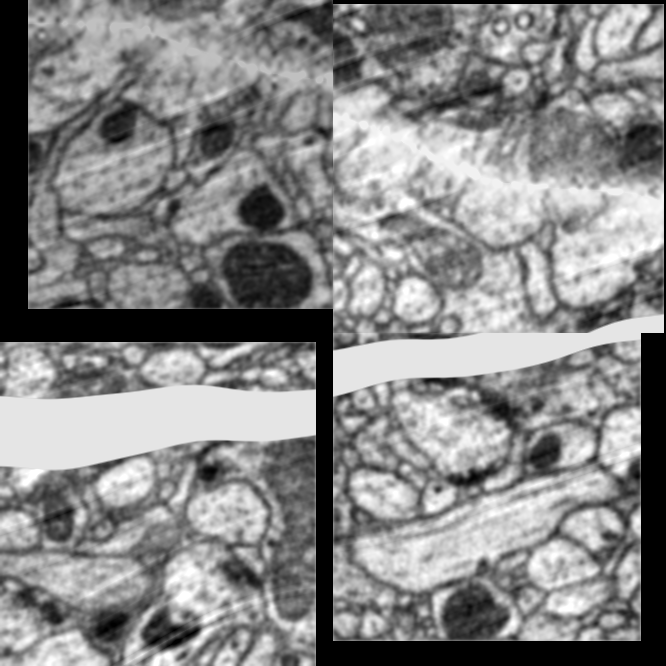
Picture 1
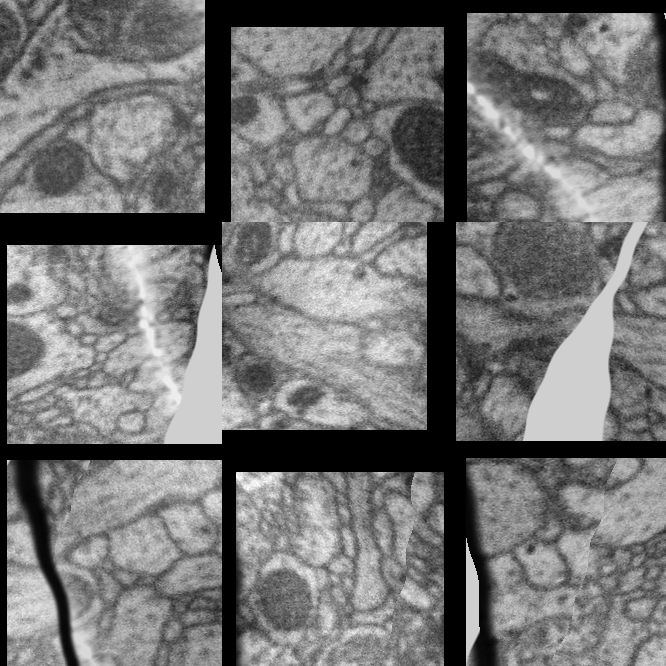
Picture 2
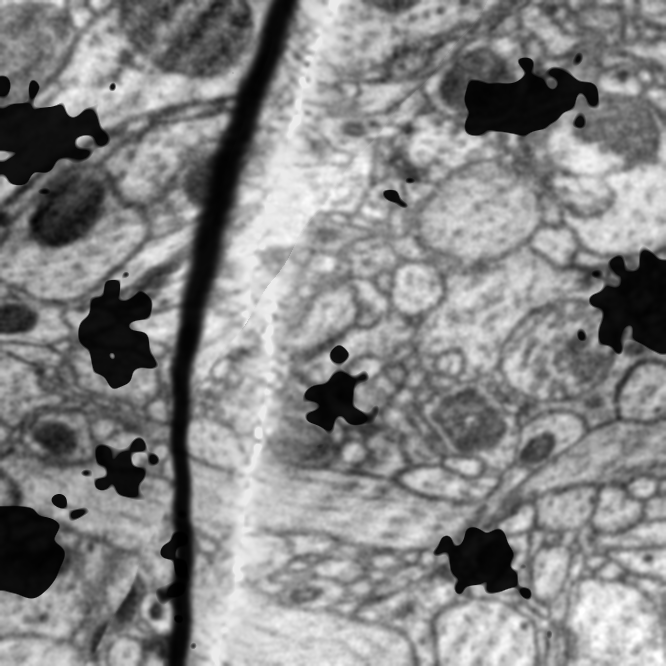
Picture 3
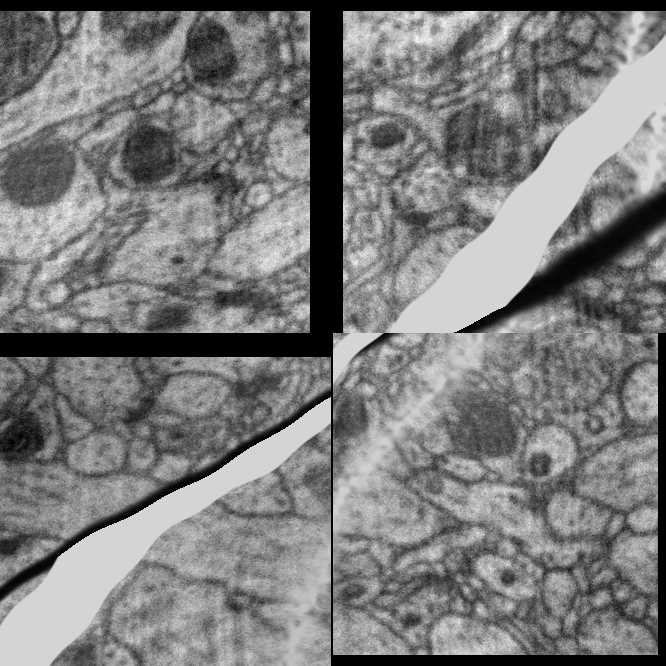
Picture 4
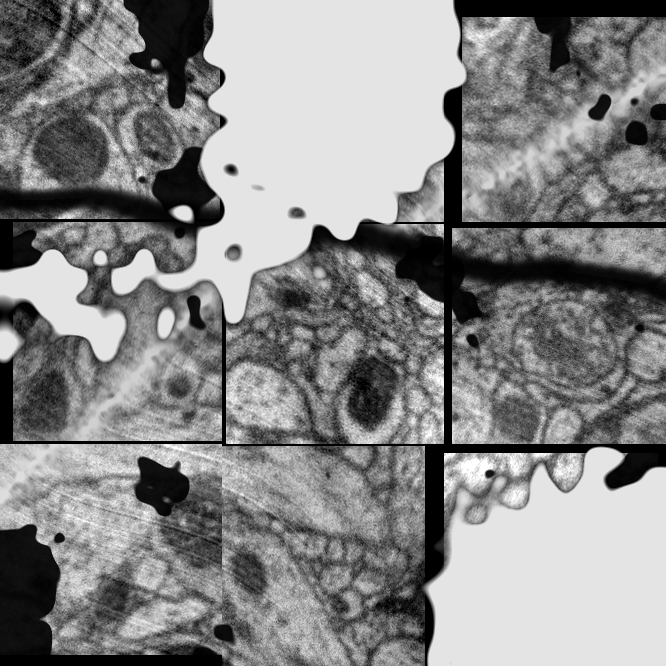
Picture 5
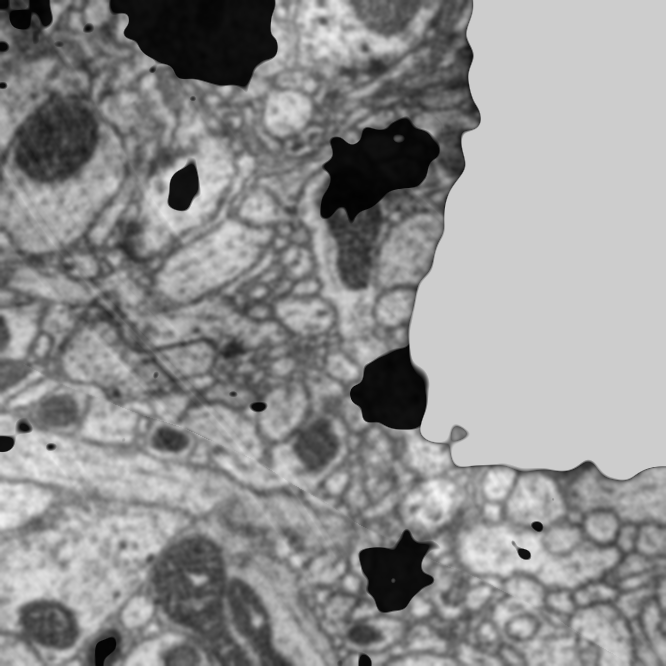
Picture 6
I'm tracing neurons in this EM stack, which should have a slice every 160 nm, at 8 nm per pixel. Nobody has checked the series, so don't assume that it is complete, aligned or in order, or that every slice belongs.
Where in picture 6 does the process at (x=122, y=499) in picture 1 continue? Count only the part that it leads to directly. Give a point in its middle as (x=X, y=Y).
(x=111, y=420)

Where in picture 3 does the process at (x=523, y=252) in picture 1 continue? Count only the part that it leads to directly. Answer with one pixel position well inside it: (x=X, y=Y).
(x=556, y=243)

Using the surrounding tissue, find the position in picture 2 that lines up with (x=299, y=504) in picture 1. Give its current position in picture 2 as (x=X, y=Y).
(x=538, y=278)

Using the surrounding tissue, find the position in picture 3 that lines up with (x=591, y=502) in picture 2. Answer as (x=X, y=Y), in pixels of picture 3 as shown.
(x=589, y=190)

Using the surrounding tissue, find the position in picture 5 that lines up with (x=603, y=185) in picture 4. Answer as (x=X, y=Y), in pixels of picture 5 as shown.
(x=583, y=167)

